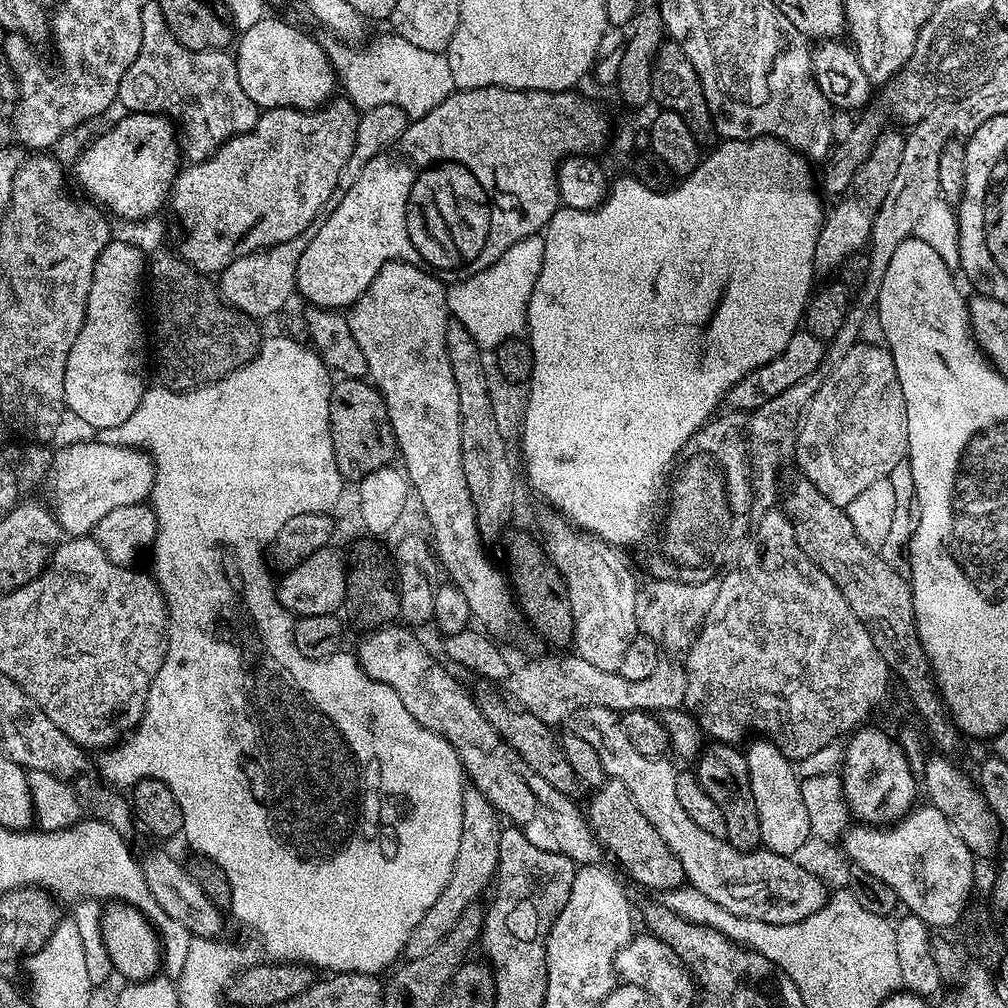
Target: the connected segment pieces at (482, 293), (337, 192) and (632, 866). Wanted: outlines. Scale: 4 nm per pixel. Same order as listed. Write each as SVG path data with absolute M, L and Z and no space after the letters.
M541 235L520 239L497 262L466 280L451 283L446 290L448 311L484 350L495 350L503 340L521 337L527 329L528 306L545 254Z
M374 106L368 111L361 111L350 162L346 162L346 166L338 178L338 186L334 190L334 194L330 194L326 206L322 206L322 210L318 210L314 222L310 222L310 226L306 226L303 238L297 238L285 244L275 244L272 248L265 248L264 251L254 254L246 254L242 258L230 262L230 266L218 276L218 291L221 300L257 322L263 322L267 316L282 311L284 303L296 292L298 258L302 254L302 250L306 250L308 241L314 238L314 234L318 234L318 230L322 230L326 218L336 209L336 205L342 202L342 198L350 190L350 186L354 186L354 182L358 182L358 174L362 174L362 170L366 170L366 162L373 160L378 153L385 152L408 128L409 123L410 118L406 114L406 110L402 110L398 106Z
M605 782L591 793L592 797L588 800L588 808L586 806L586 815L588 817L588 825L592 828L592 835L596 837L596 841L600 843L601 849L605 853L608 852L614 859L620 863L620 868L633 880L636 884L641 884L644 888L658 888L659 893L665 893L670 888L679 888L682 884L682 873L680 863L674 858L672 851L666 846L666 842L662 842L662 838L654 826L650 826L650 822L638 810L638 806L630 798L628 791L615 782Z

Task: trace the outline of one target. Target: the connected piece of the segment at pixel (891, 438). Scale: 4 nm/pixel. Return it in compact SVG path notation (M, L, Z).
M857 342L843 353L832 373L821 379L797 429L794 461L809 480L841 510L874 482L891 477L908 451L900 384L887 347Z

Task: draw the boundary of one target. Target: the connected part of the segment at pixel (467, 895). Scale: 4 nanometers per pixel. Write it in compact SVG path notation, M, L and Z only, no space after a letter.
M465 787L462 798L462 842L458 842L458 858L454 858L454 870L450 874L450 882L446 882L446 890L438 894L434 906L422 914L418 926L414 926L410 938L406 938L403 959L422 958L422 954L430 954L450 930L454 930L454 922L462 918L462 910L477 903L484 892L484 887L493 883L498 866L498 842L502 831L502 820L496 808L478 789Z

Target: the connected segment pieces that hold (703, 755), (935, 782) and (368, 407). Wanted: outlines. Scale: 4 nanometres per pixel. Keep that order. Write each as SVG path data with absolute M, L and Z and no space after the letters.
M712 742L701 751L694 764L696 781L714 798L718 810L722 810L722 819L726 822L726 834L723 839L740 852L750 852L761 847L760 831L754 798L748 782L748 766L743 751L735 752L728 742Z
M928 760L924 764L924 780L922 776L922 792L928 795L927 803L937 808L948 825L962 838L962 842L973 854L973 857L988 856L1000 844L1002 829L996 815L984 801L979 787L972 784L952 764L944 760Z
M340 378L330 394L330 434L338 474L346 482L358 482L374 470L389 467L397 459L396 435L390 426L384 395L364 378Z

